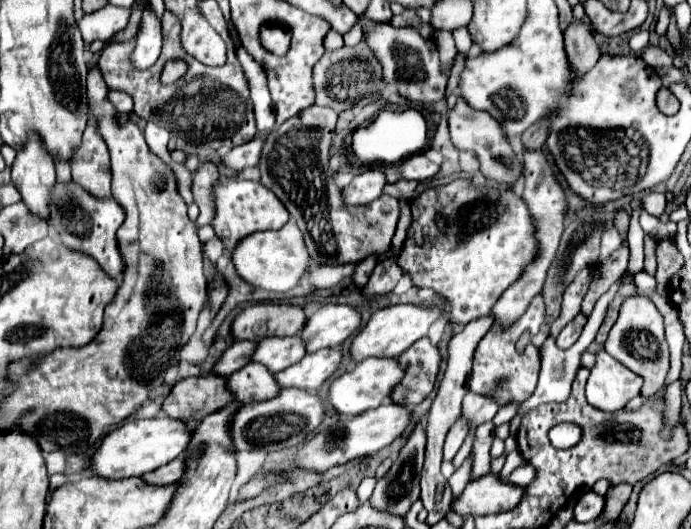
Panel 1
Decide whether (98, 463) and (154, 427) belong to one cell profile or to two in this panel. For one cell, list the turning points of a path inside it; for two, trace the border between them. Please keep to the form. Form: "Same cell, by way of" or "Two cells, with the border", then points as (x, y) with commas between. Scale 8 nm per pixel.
Same cell, by way of (138, 450), (156, 434)

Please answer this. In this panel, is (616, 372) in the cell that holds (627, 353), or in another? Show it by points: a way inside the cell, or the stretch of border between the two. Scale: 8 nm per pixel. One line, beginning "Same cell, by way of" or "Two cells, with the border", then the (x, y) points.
Two cells, with the border (604, 349), (615, 360), (622, 362), (629, 370), (643, 378), (642, 396)

